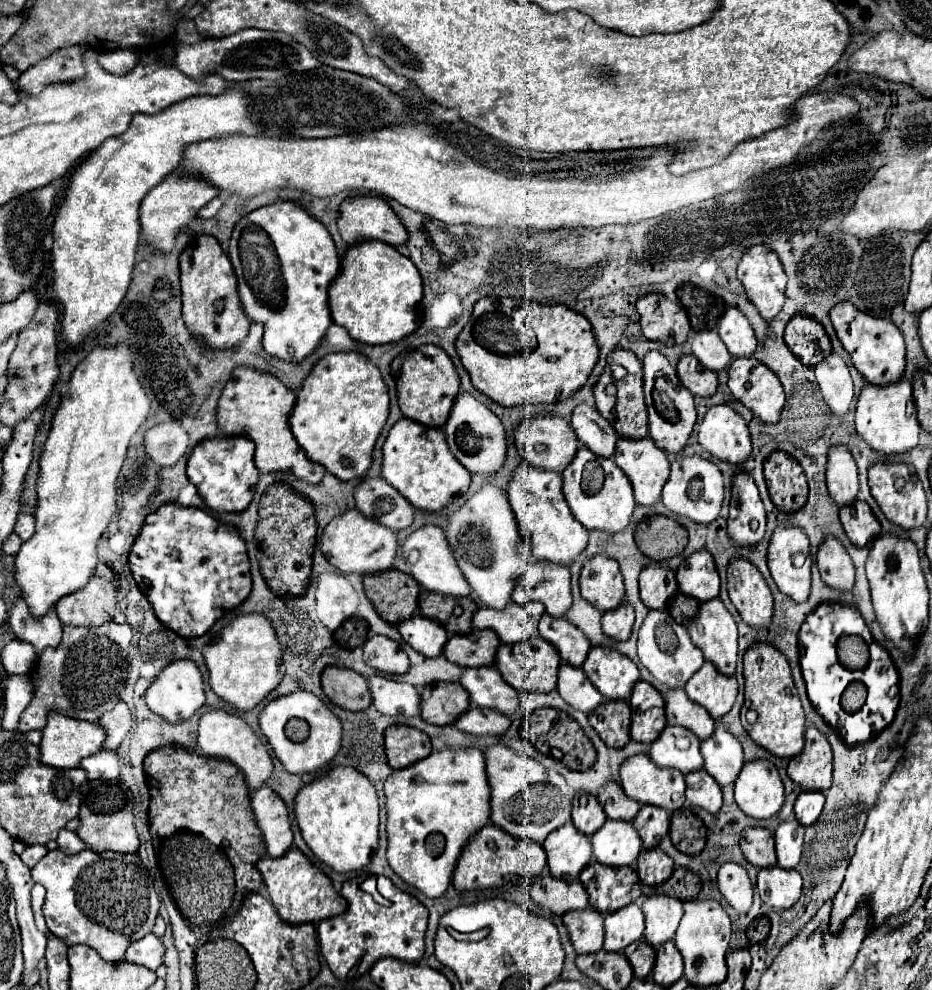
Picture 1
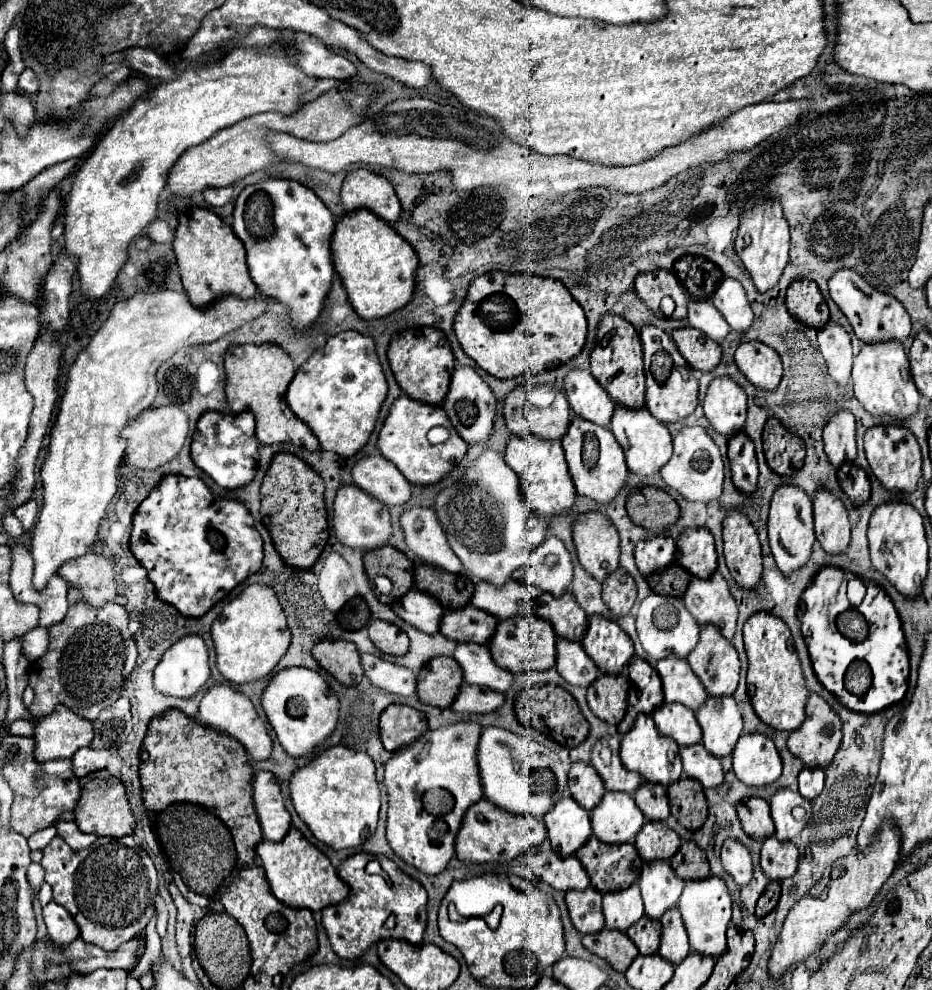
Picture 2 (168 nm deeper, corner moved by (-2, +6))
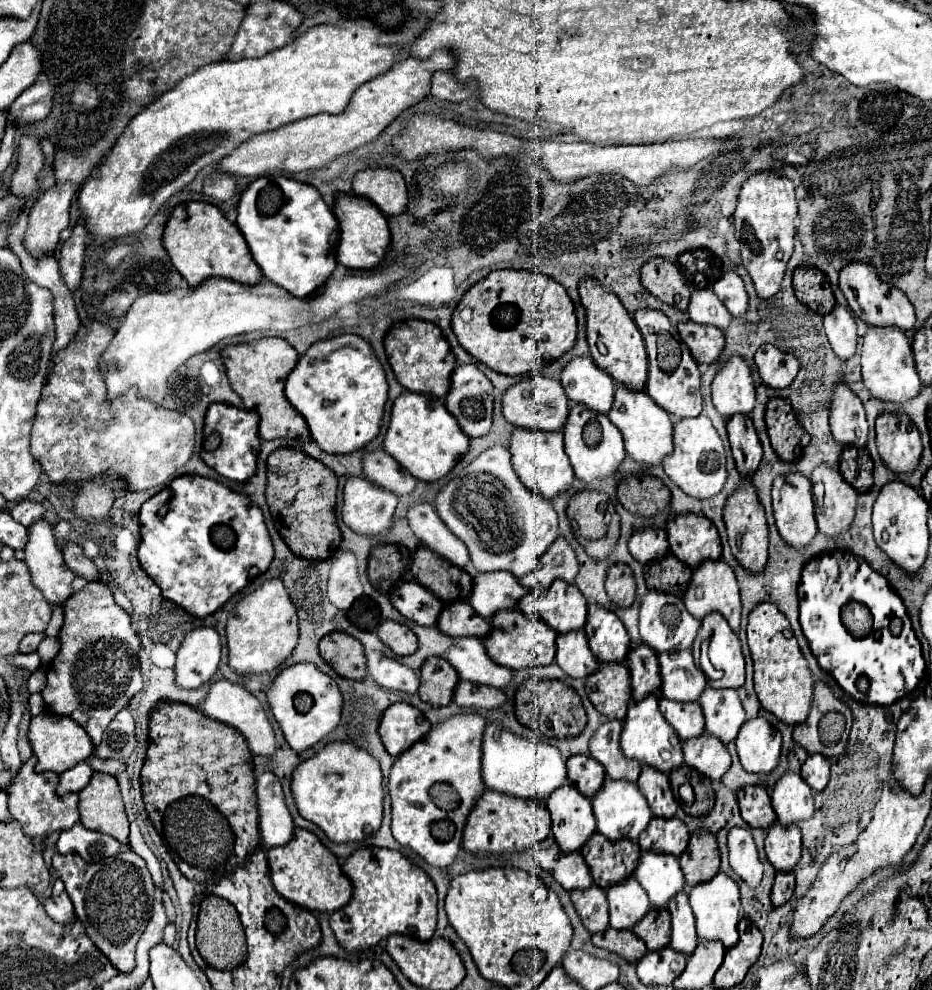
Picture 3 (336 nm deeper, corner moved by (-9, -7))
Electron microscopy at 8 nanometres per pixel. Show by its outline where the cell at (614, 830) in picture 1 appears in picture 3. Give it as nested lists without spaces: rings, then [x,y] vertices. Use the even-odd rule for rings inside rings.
[[[606,778],[602,788],[594,794],[592,808],[594,808],[598,832],[610,840],[628,838],[632,842],[638,842],[640,832],[648,826],[650,818],[654,816],[646,798],[642,796],[640,788],[636,786],[636,782],[620,782],[620,780],[612,780],[612,778]]]

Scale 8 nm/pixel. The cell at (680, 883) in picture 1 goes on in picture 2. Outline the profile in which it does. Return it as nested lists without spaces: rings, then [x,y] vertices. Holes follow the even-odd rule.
[[[685,841],[679,851],[671,857],[671,869],[677,877],[689,879],[705,879],[709,875],[709,863],[705,853],[691,841]]]

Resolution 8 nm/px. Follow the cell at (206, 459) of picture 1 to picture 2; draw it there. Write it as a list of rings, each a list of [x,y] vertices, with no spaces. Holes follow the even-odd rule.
[[[205,413],[199,423],[197,431],[193,435],[191,443],[191,459],[193,463],[203,469],[221,489],[241,489],[249,485],[257,471],[257,459],[259,459],[259,441],[255,437],[255,419],[251,413]]]

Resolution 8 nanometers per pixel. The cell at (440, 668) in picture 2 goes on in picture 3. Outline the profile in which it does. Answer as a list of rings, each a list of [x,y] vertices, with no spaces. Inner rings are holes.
[[[432,656],[420,668],[420,698],[432,706],[446,706],[460,682],[458,672],[444,658]]]

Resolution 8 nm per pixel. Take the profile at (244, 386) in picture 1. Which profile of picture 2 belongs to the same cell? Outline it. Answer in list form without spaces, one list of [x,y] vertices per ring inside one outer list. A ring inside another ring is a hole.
[[[237,345],[231,347],[225,355],[225,373],[227,373],[227,403],[231,413],[251,411],[257,421],[257,439],[261,445],[275,445],[275,443],[291,443],[297,447],[305,447],[307,451],[319,451],[319,441],[291,413],[289,405],[285,403],[285,391],[295,377],[295,365],[277,345]]]

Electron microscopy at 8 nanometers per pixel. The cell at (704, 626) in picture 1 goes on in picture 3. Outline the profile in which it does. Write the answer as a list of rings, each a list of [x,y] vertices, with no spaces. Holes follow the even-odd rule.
[[[720,558],[720,560],[704,560],[700,562],[694,570],[692,570],[692,578],[690,584],[682,596],[682,602],[686,604],[688,612],[694,614],[698,620],[702,616],[706,616],[708,612],[716,610],[720,614],[724,614],[724,618],[730,622],[732,630],[740,628],[740,594],[738,594],[738,582],[734,576],[734,570]]]

